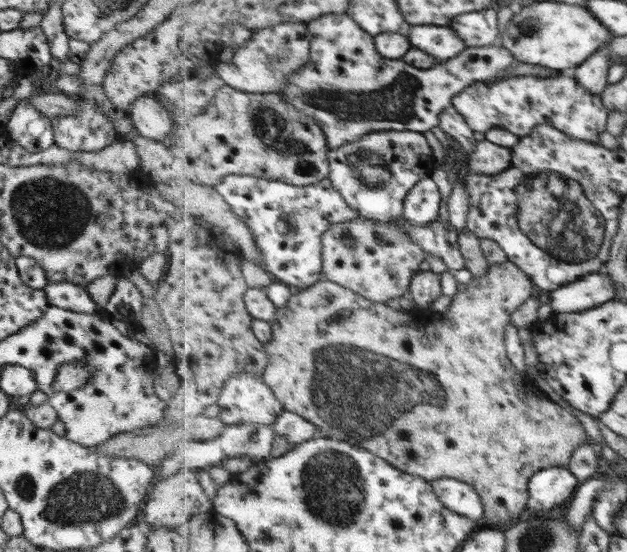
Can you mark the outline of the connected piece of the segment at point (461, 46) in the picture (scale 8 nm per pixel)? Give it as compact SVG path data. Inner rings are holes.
M412 26L409 39L412 48L427 51L437 59L438 64L446 63L467 48L467 43L464 43L458 31L451 26Z

